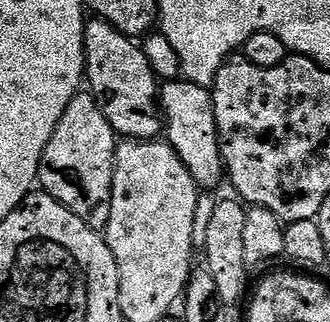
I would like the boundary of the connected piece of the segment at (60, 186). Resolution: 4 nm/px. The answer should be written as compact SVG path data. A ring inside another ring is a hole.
M80 94L69 102L49 146L45 146L43 160L39 164L39 179L42 191L61 202L77 218L81 218L93 229L106 229L111 209L113 190L113 170L115 169L115 149L117 134L109 126L101 106L97 106L94 96Z

